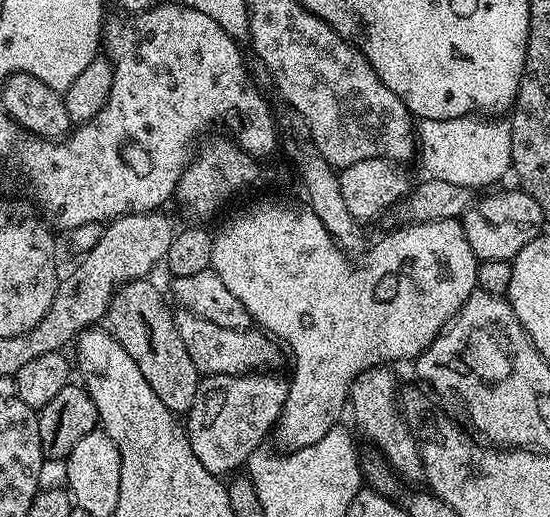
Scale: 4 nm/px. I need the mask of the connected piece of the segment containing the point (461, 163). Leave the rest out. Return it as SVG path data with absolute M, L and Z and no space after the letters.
M468 116L453 120L422 119L417 126L417 154L423 157L426 173L437 180L446 180L448 184L461 184L478 188L491 186L512 173L510 121L482 122L482 117Z

